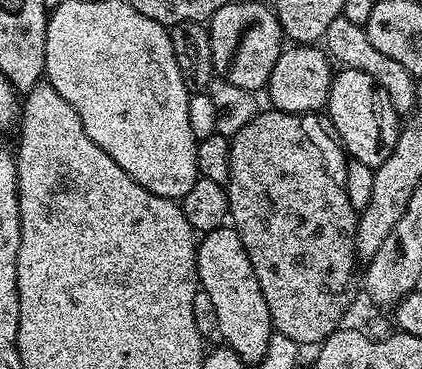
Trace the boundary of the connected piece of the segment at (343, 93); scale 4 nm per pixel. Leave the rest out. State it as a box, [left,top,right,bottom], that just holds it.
[328,67,399,169]

